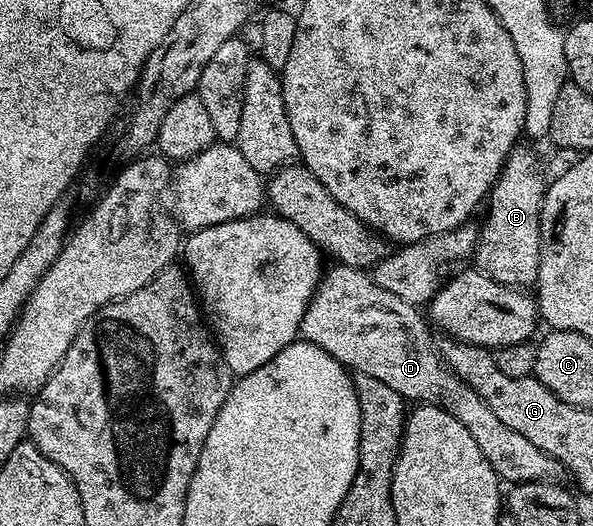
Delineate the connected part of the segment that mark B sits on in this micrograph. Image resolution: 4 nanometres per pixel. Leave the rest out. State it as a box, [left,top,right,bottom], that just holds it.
[473,144,545,288]

